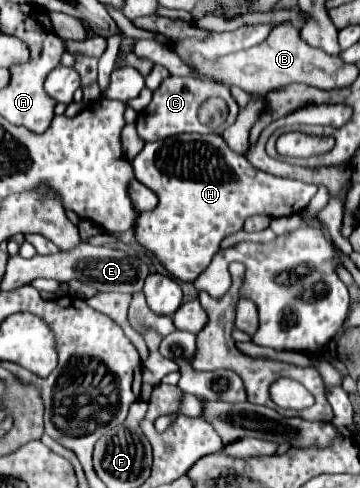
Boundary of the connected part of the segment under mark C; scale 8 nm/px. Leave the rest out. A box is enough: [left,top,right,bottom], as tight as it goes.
[136,76,238,142]

